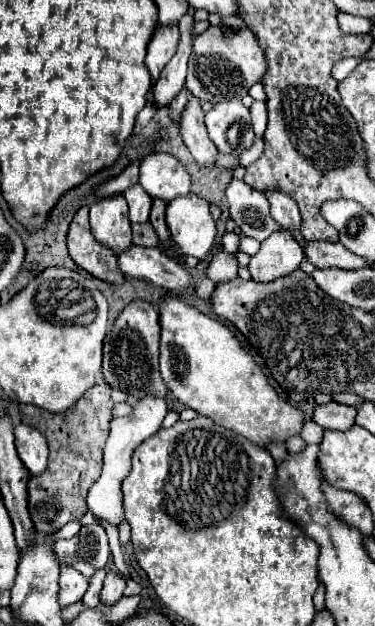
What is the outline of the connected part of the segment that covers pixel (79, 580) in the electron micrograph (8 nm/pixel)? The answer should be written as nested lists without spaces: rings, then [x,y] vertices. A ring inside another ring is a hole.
[[[62,564],[60,566],[60,606],[68,606],[82,600],[86,590],[88,590],[88,578],[82,576],[76,568]]]

